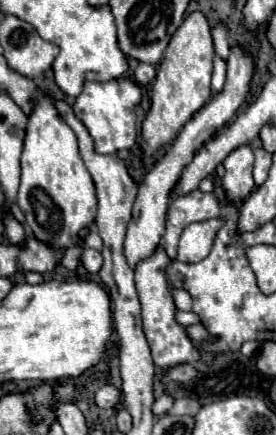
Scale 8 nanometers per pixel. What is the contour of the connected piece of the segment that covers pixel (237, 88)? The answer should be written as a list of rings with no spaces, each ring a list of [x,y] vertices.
[[[230,47],[230,59],[228,59],[228,79],[226,79],[226,87],[222,93],[218,93],[216,97],[212,97],[178,133],[176,141],[172,143],[172,147],[166,151],[166,155],[146,173],[144,181],[138,187],[138,195],[134,201],[134,209],[132,209],[132,219],[128,223],[128,233],[124,239],[124,257],[130,265],[130,269],[134,269],[142,259],[148,259],[154,255],[154,251],[160,245],[160,239],[164,235],[164,225],[166,225],[166,213],[168,213],[168,205],[170,205],[170,197],[176,191],[176,185],[182,177],[182,171],[186,165],[190,165],[190,161],[194,159],[194,153],[202,147],[202,143],[206,143],[218,129],[222,129],[240,109],[240,105],[244,103],[244,97],[248,93],[248,85],[250,85],[250,77],[254,71],[254,61],[252,57],[248,57],[240,47]]]

